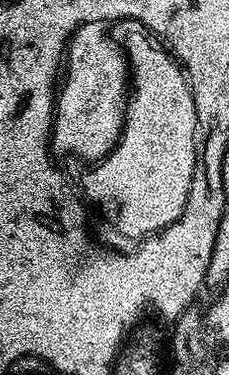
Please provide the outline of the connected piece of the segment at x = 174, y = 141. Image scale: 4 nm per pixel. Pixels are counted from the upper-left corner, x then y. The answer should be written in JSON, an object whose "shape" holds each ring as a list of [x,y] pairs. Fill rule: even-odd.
{"shape":[[[114,20],[111,35],[125,49],[131,73],[131,95],[119,142],[105,155],[105,159],[96,161],[85,176],[84,199],[90,205],[98,204],[105,211],[106,218],[113,220],[119,235],[133,240],[129,242],[140,242],[146,236],[153,236],[171,226],[171,222],[180,218],[187,206],[187,194],[191,190],[191,178],[195,174],[197,161],[195,98],[180,63],[164,43],[150,35],[145,25],[137,20]]]}

